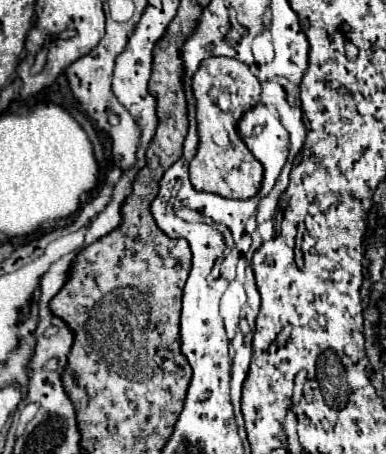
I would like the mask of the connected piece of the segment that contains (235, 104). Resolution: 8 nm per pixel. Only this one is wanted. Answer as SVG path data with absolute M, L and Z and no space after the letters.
M208 57L194 75L192 89L198 101L198 153L190 161L190 183L196 191L216 193L228 199L250 199L262 185L262 163L250 155L242 135L238 135L238 119L250 107L260 103L262 85L256 75L238 59Z

